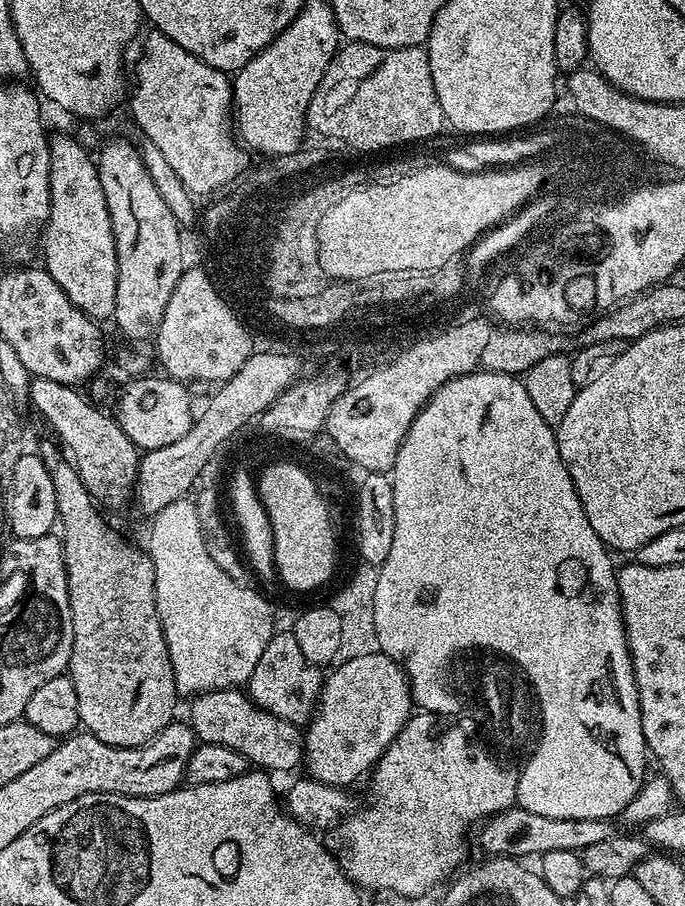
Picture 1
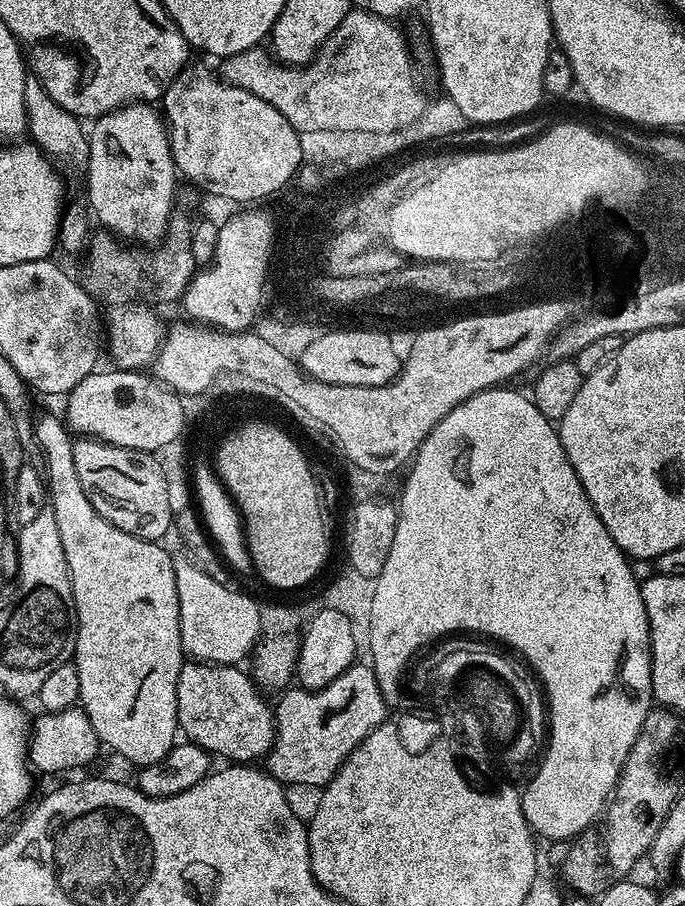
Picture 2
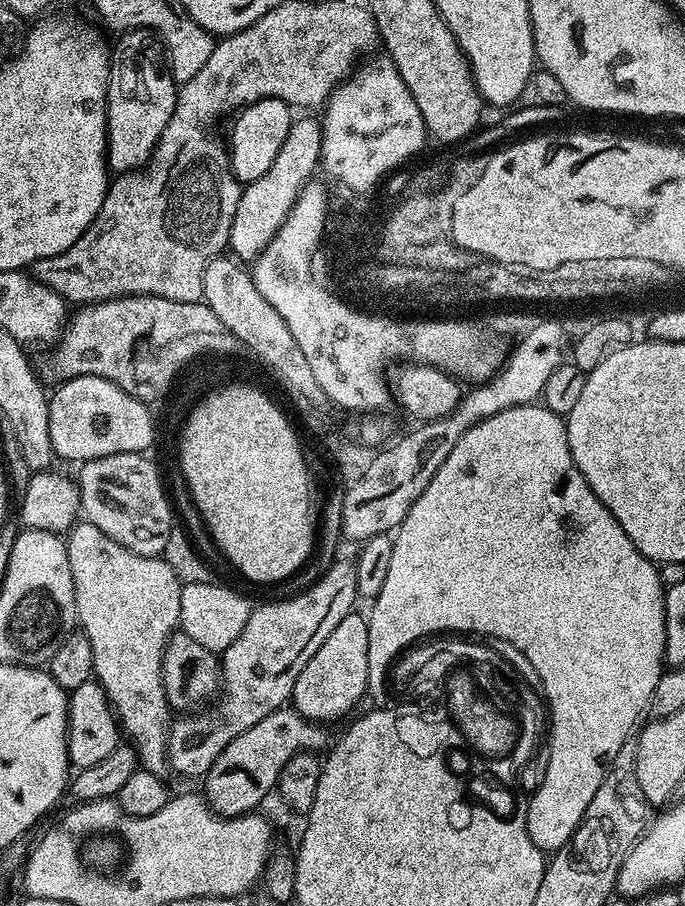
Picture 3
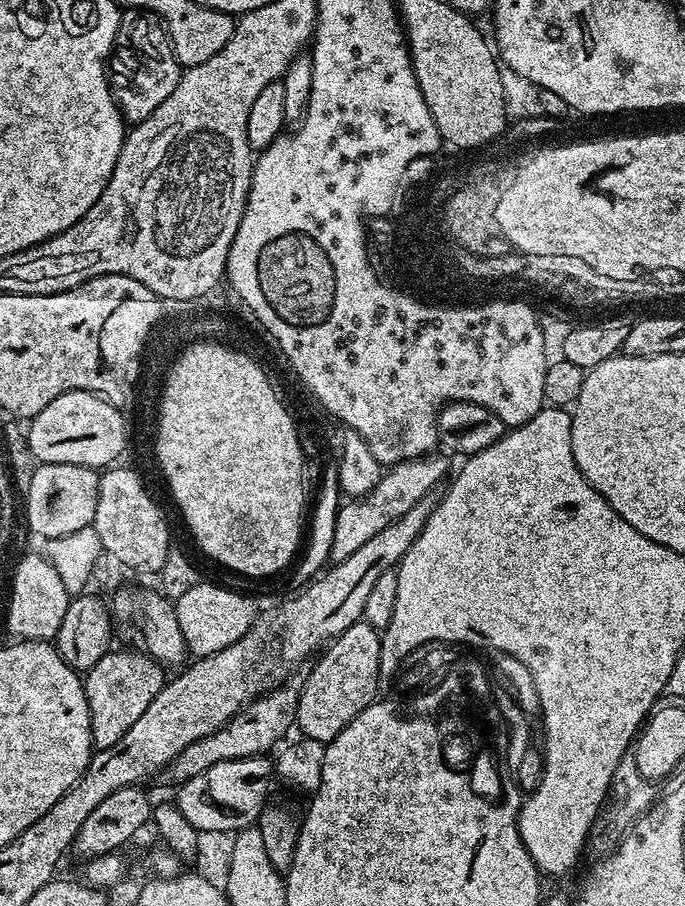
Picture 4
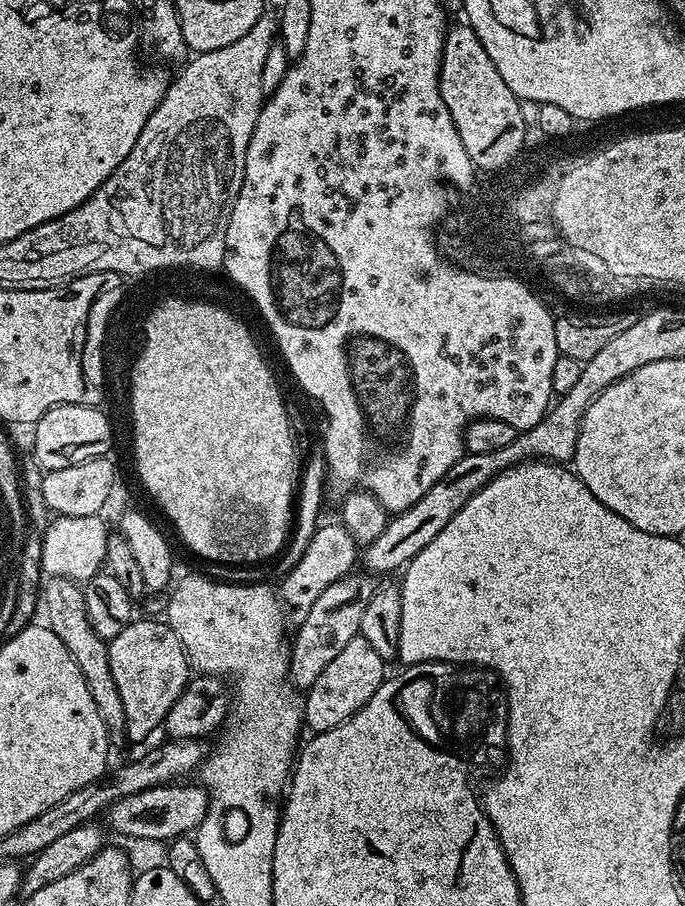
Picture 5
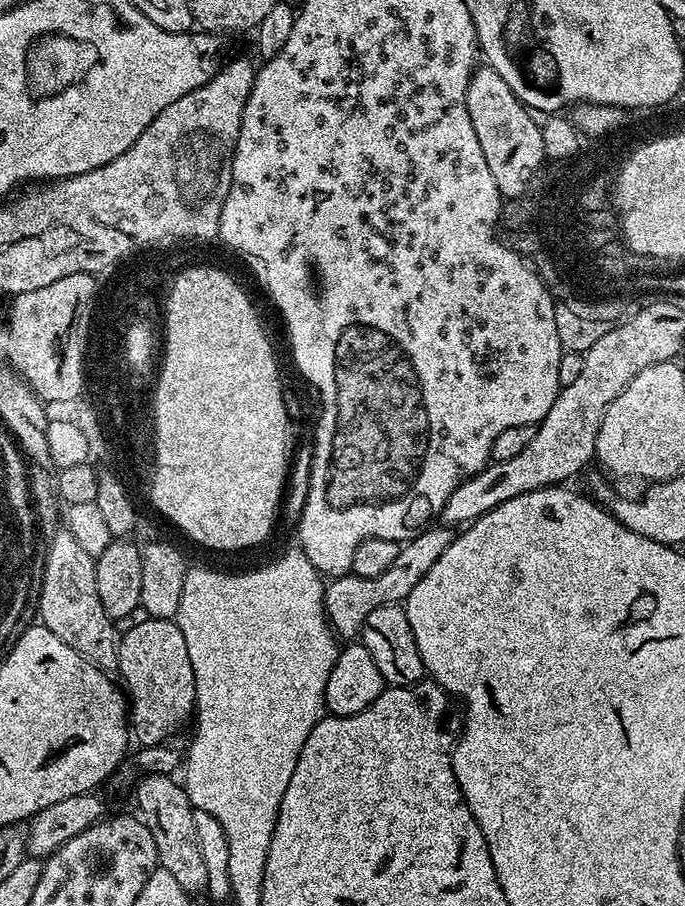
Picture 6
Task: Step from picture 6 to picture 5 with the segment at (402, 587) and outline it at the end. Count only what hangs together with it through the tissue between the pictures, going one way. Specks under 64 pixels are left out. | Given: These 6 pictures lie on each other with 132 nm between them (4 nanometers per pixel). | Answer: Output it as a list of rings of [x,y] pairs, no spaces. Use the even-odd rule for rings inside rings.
[[[346,575],[334,582],[334,586],[326,586],[326,590],[318,594],[314,606],[310,606],[306,622],[295,629],[296,637],[290,640],[290,680],[297,689],[307,690],[316,681],[318,674],[322,674],[322,670],[330,666],[331,660],[350,643],[350,638],[360,635],[366,602],[376,593],[378,584],[372,581],[375,579],[371,575],[356,575]]]

